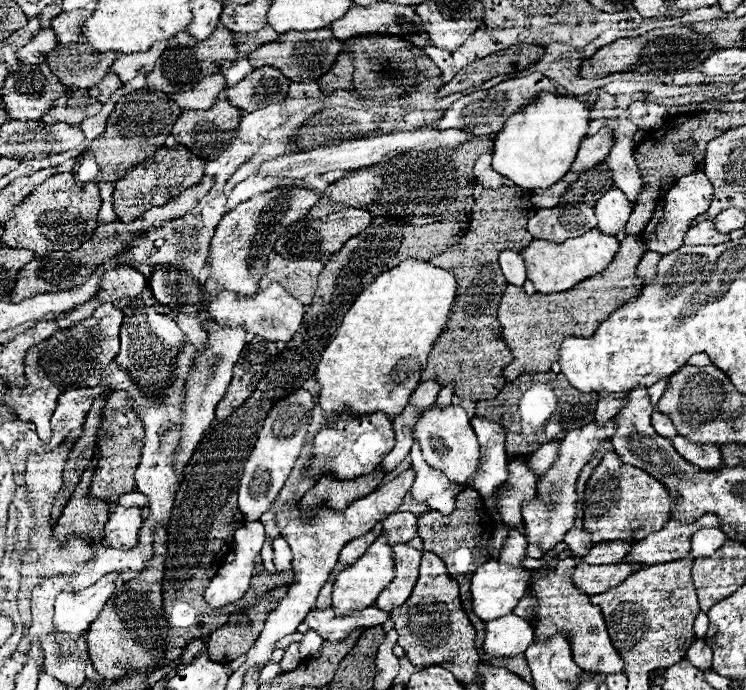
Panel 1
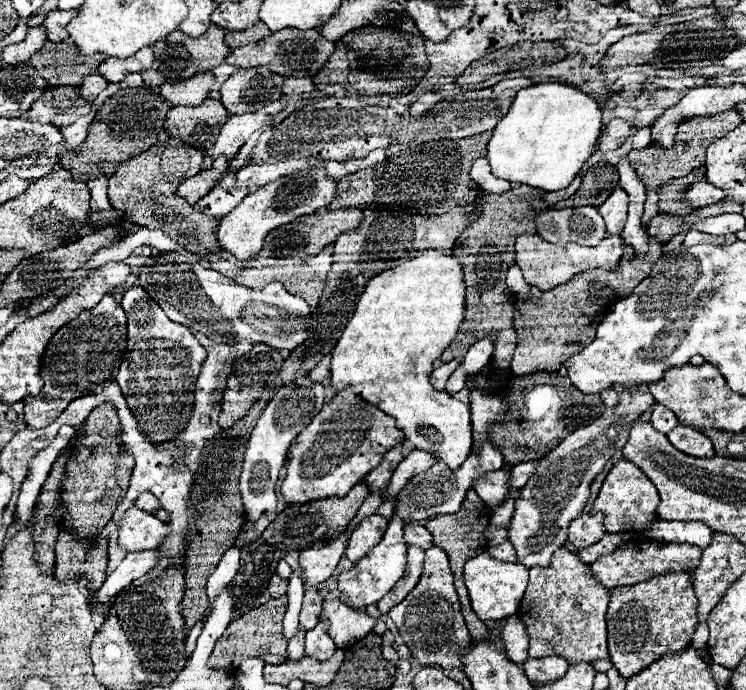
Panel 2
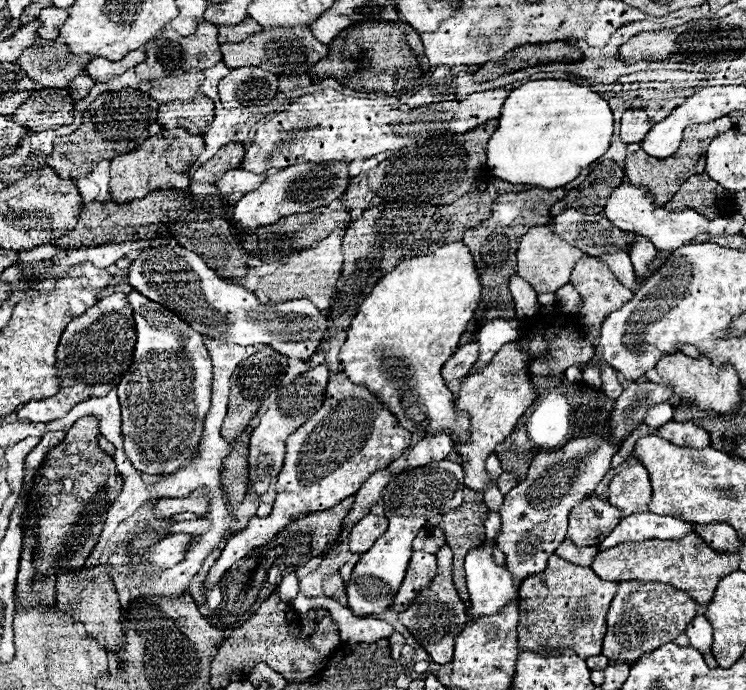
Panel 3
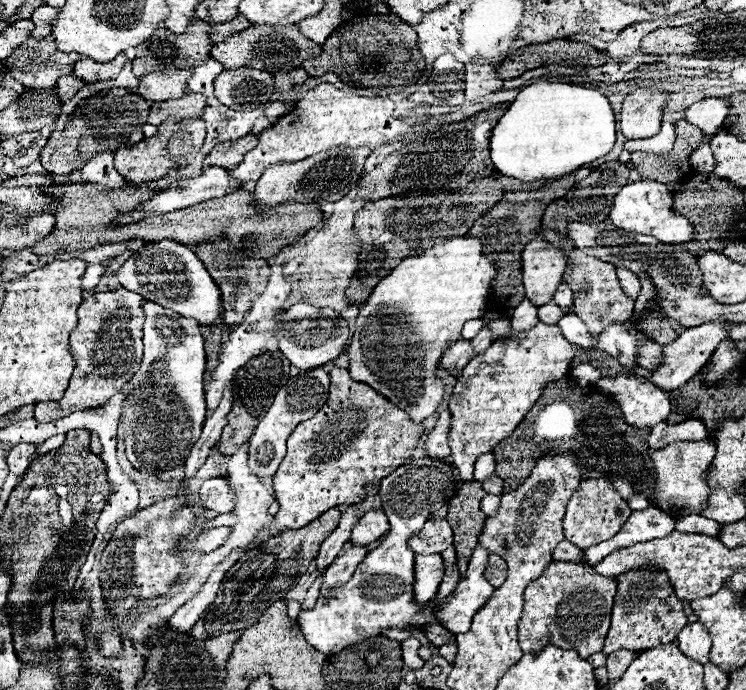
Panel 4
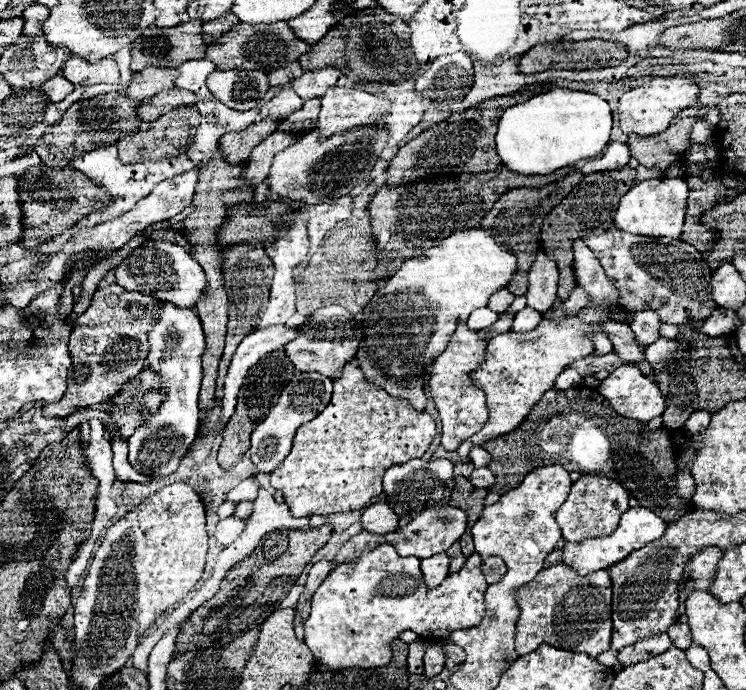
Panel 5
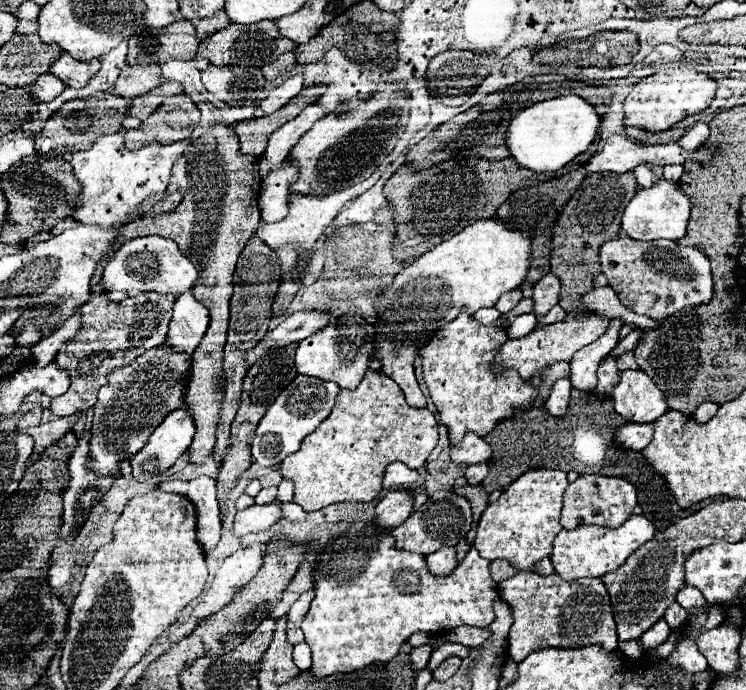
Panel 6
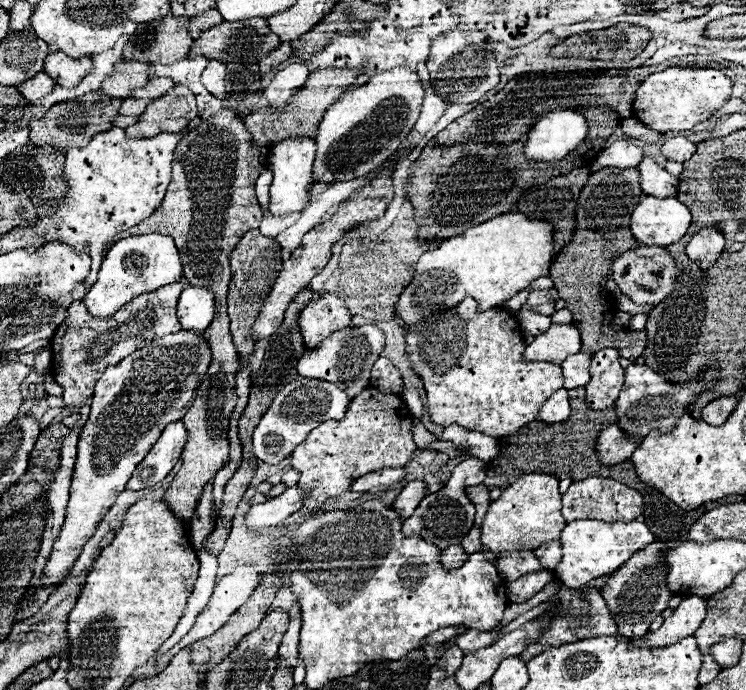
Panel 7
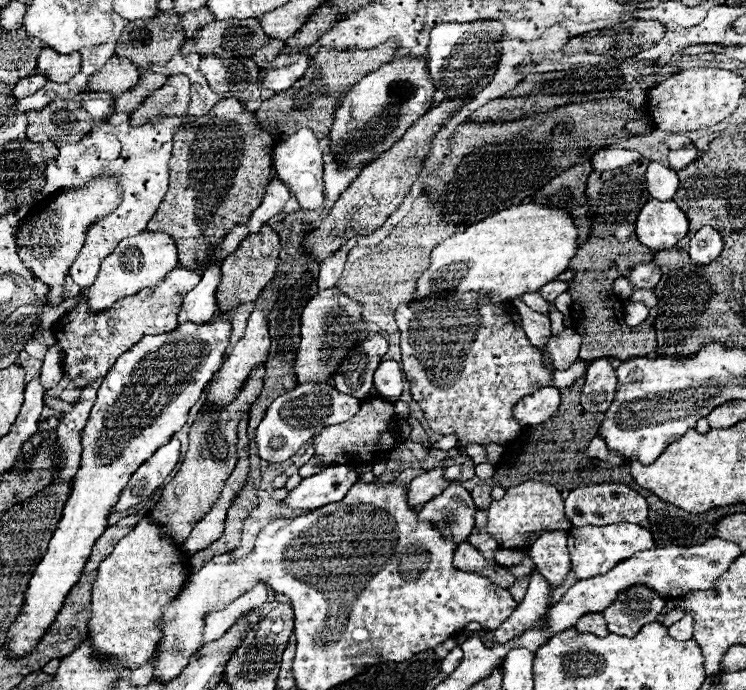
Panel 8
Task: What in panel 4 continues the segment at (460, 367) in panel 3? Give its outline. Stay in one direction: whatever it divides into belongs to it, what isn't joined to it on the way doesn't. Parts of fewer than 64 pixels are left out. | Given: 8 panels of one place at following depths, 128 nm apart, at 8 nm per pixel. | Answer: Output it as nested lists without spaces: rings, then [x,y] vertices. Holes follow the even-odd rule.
[[[482,328],[474,338],[472,338],[472,346],[474,350],[482,350],[482,348],[488,348],[488,344],[492,344],[492,330],[490,328]]]

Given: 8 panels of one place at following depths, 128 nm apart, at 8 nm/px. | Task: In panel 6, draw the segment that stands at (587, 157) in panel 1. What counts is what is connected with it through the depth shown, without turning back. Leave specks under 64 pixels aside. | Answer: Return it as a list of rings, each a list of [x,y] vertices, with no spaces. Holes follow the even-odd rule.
[[[662,70],[654,76],[642,78],[630,92],[630,96],[624,100],[624,124],[636,124],[638,128],[648,128],[652,132],[672,128],[674,124],[686,120],[692,114],[700,114],[706,108],[710,108],[714,96],[716,96],[718,84],[704,72],[696,70]]]

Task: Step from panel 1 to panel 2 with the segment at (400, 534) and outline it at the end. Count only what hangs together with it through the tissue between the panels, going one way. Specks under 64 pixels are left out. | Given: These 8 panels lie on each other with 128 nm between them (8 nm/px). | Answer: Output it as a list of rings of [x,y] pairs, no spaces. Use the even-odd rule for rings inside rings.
[[[408,524],[404,528],[404,540],[410,544],[410,546],[418,546],[418,548],[432,548],[432,534],[424,528],[424,526],[418,526],[418,524]]]

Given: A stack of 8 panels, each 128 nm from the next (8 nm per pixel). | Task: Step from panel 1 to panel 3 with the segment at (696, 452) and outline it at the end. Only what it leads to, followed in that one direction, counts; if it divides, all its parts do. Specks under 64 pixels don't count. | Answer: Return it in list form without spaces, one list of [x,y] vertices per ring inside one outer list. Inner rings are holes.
[[[670,422],[656,430],[656,434],[664,440],[670,440],[676,446],[688,448],[706,448],[710,444],[710,436],[704,428],[692,422]]]

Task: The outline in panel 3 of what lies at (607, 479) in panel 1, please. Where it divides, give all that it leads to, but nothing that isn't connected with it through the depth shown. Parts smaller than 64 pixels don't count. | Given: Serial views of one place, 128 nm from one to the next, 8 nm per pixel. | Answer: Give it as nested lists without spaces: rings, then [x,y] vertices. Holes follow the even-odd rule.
[[[642,464],[628,466],[624,472],[616,474],[606,494],[606,500],[612,502],[612,506],[620,508],[622,516],[628,516],[628,512],[648,510],[650,498],[652,498],[652,486],[648,472]]]

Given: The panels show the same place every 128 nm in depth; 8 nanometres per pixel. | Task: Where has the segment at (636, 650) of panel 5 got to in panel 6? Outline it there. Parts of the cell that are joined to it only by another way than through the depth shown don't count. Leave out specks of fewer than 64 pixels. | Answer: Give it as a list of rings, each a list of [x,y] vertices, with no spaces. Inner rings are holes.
[[[658,620],[650,630],[646,630],[646,632],[640,636],[640,644],[644,646],[646,652],[650,652],[650,650],[654,650],[656,646],[664,644],[668,636],[670,636],[668,624],[666,624],[664,620]]]

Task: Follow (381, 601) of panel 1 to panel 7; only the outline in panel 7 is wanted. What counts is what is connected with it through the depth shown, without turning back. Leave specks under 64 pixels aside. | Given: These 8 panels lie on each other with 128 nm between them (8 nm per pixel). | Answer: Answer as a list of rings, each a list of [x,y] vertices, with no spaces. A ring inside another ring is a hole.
[[[460,544],[448,546],[448,548],[442,552],[442,566],[444,566],[446,570],[460,568],[466,560],[468,560],[468,554],[464,552],[464,548],[462,548]]]

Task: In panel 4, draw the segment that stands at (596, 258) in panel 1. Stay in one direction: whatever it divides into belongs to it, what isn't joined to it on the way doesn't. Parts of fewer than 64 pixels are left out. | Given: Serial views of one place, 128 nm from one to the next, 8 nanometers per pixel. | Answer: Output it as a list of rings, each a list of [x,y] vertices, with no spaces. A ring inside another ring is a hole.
[[[538,230],[536,238],[524,248],[522,252],[524,288],[526,288],[526,298],[534,306],[544,306],[554,298],[556,288],[562,284],[562,276],[564,276],[564,268],[570,252],[572,252],[572,242],[568,238],[560,238],[552,230]],[[618,268],[616,270],[618,272],[618,280],[620,282],[620,286],[624,288],[624,294],[628,296],[628,298],[638,298],[640,296],[640,280],[638,280],[637,276],[634,276],[630,270],[626,270],[626,268]]]

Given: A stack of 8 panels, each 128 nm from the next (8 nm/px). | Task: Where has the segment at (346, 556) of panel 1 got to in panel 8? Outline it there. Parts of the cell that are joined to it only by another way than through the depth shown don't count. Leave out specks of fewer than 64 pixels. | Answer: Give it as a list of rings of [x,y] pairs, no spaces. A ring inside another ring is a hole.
[[[438,462],[432,470],[414,478],[408,486],[408,502],[412,502],[414,506],[426,504],[428,500],[432,500],[440,492],[444,492],[452,482],[452,480],[444,478],[444,470],[446,470],[446,464]]]

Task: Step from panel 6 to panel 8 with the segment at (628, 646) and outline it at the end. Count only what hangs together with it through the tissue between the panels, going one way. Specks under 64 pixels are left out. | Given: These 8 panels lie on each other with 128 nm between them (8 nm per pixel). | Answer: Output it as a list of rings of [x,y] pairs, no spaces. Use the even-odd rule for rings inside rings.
[[[684,614],[684,618],[680,622],[676,622],[674,626],[668,628],[668,634],[674,636],[676,640],[690,640],[692,638],[692,626],[694,626],[692,614]]]

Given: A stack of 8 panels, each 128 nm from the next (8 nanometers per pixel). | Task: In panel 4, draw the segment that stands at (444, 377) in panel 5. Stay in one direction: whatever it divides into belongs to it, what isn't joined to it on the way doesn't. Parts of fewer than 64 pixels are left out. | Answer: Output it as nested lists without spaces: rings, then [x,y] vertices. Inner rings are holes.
[[[458,336],[458,340],[442,354],[440,358],[440,368],[444,368],[450,376],[460,376],[464,366],[476,356],[470,340],[464,340],[462,336]],[[446,408],[446,410],[440,412],[440,418],[438,418],[434,430],[426,436],[424,448],[428,450],[428,456],[430,456],[430,458],[444,460],[446,456],[450,456],[450,446],[448,446],[450,422],[452,422],[452,414],[450,414],[450,410]]]

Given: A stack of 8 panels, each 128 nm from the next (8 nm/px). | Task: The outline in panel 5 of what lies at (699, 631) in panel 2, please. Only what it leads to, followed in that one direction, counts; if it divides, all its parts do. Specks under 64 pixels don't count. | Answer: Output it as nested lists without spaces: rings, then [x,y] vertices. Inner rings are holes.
[[[692,644],[688,650],[686,650],[686,658],[692,666],[698,666],[698,670],[706,672],[710,668],[710,660],[708,660],[708,652],[704,648],[700,648],[698,644]]]

